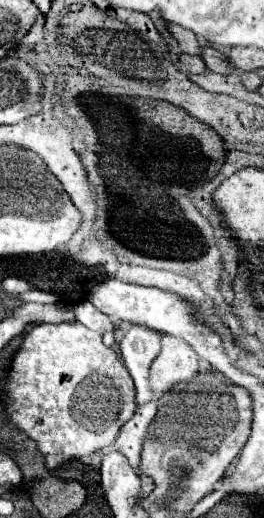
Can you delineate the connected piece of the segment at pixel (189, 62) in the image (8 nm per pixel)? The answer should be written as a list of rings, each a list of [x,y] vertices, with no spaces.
[[[182,55],[182,57],[180,57],[180,65],[182,65],[182,69],[188,71],[188,73],[198,73],[198,75],[206,73],[206,63],[202,61],[202,57]]]

